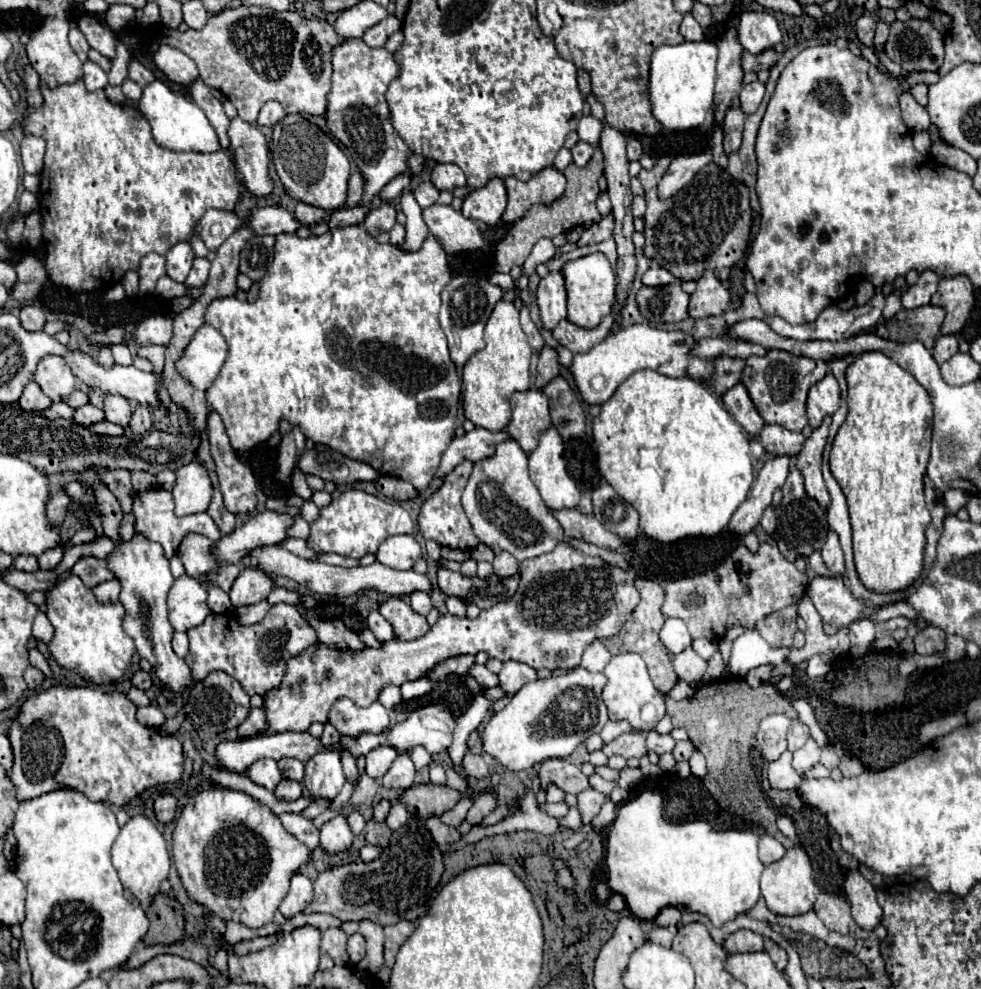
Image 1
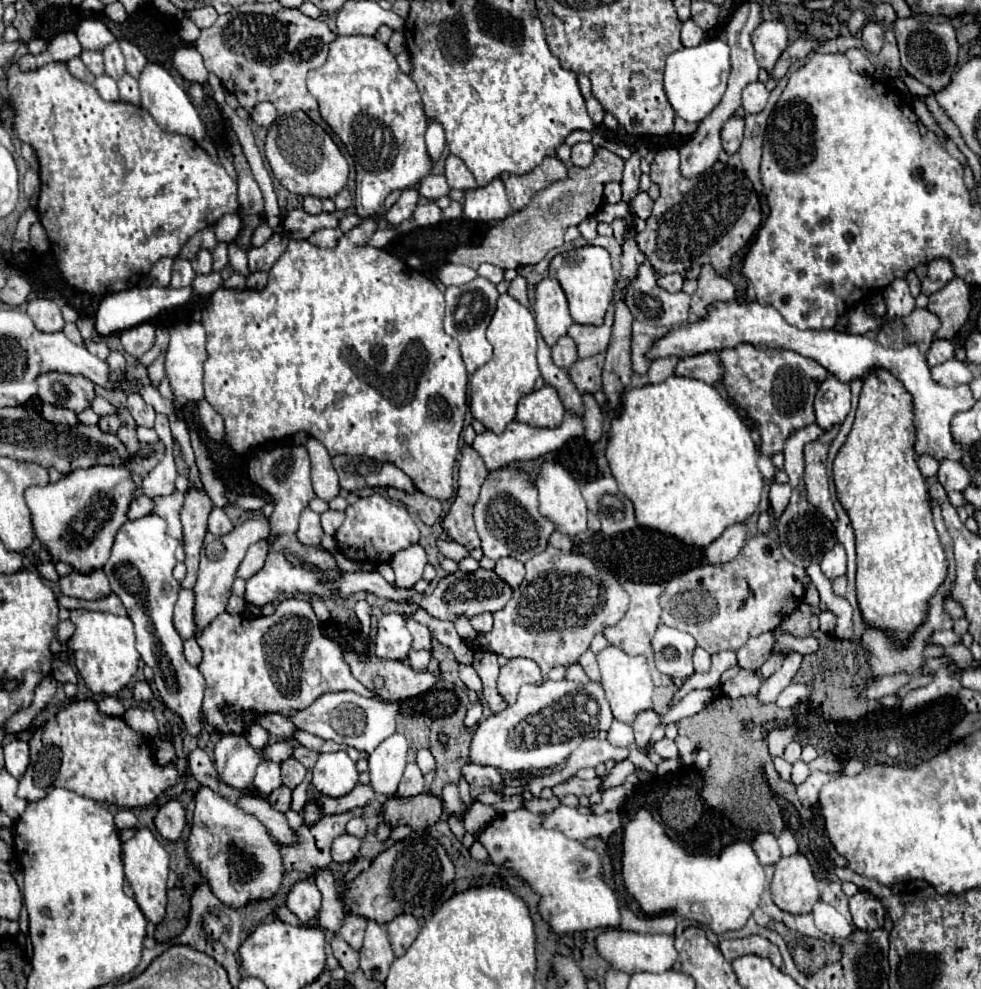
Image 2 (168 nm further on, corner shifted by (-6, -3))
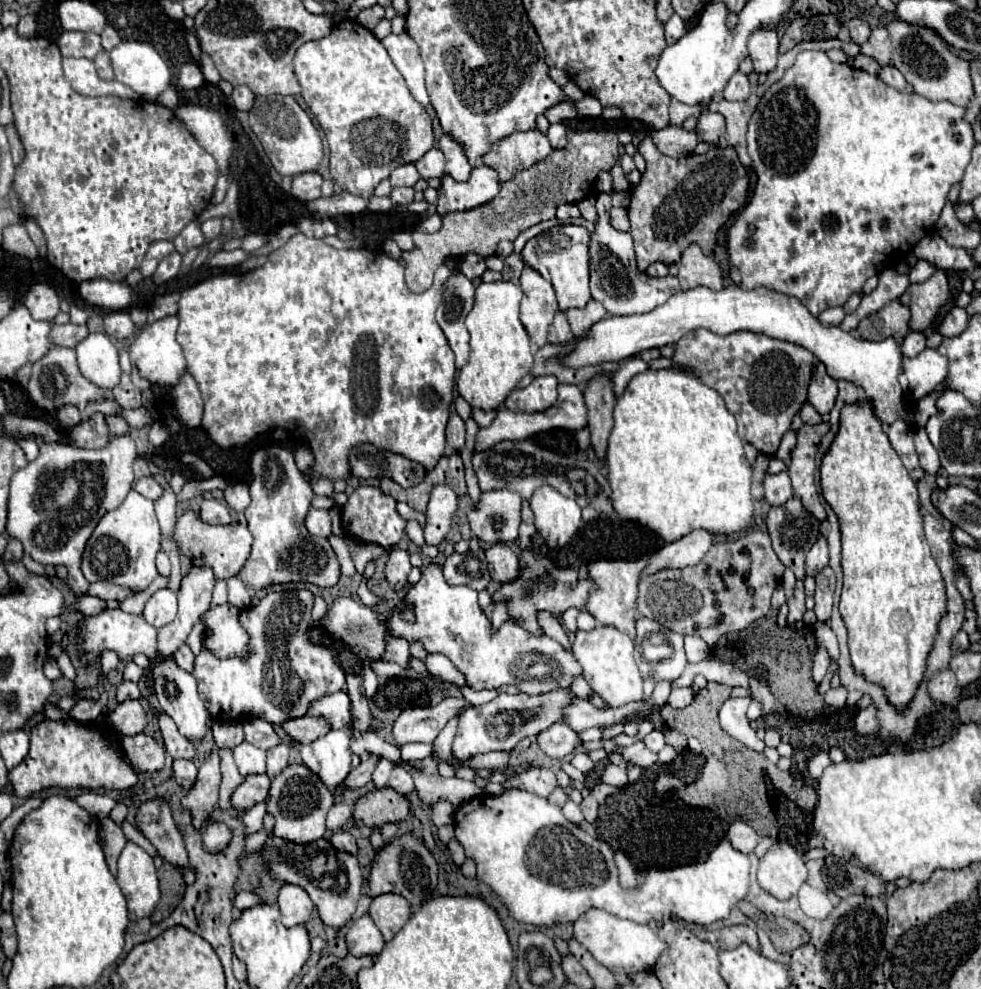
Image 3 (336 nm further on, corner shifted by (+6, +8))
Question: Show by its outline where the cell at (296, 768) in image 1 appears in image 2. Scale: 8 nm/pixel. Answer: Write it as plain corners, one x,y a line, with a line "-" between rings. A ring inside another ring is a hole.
294,757
282,761
282,783
290,789
294,789
296,785
300,785
304,781
306,769
302,763
298,763

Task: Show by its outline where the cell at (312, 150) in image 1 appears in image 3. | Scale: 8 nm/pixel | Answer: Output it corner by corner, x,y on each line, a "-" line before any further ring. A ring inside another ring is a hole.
260,96
256,98
250,110
250,128
258,136
266,156
270,158
272,166
282,176
296,176
302,172
316,172
322,158
324,148
316,126
312,124
310,116
298,106
292,96

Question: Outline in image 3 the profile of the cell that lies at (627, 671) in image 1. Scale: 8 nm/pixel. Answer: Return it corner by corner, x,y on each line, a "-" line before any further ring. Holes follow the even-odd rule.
596,626
590,632
576,632
574,646
572,646
574,658
582,666
582,676
590,684
594,692
598,692
612,708
624,706
634,700
642,700
642,674
638,670
638,664
634,660
634,642
616,628
610,626

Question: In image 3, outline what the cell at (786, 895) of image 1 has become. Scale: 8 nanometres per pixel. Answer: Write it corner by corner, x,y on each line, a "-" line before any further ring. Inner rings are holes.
776,842
760,860
758,884
774,898
792,898
804,882
806,864
788,842

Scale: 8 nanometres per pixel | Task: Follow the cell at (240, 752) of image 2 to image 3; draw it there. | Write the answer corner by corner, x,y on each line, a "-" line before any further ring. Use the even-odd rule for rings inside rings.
214,744
210,756
200,766
194,788
184,798
184,806
196,822
204,822
204,818
210,816
212,810
218,806
218,788
220,788
218,752
220,752
220,748

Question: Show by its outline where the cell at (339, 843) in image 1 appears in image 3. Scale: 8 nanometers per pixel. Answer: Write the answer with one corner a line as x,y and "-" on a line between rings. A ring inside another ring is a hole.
338,830
338,832
334,832
334,834
330,836
330,844
332,844
336,850
340,850
340,852
356,854
356,850
358,850
354,836
352,836
350,832
346,832
346,830

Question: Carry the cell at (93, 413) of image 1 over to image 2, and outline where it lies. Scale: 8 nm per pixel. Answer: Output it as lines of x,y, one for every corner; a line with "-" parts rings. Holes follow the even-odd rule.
116,415
102,417
102,419
100,419
100,423
98,423
98,427
100,427
102,431
108,431
108,433
118,433
120,425
122,425
122,421
120,421

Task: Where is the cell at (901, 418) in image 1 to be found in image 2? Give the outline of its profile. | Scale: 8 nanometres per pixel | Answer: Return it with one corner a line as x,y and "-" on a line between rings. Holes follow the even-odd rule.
878,369
864,379
854,425
834,459
832,475
838,501
848,513
856,535
856,597
862,619
868,627
884,631
892,641
908,643
916,629
926,621
928,603
946,579
948,561
934,529
926,483
916,465
912,399
890,371

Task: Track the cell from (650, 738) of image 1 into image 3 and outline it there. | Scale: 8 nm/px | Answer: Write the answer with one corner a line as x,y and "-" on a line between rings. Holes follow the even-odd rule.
652,730
646,738
644,744
652,750
652,752
660,752
664,748
664,734
660,730

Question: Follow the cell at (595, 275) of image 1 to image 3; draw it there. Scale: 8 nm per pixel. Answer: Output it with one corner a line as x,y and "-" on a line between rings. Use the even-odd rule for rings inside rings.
564,224
564,226
552,228
544,234
538,234
524,246
522,258
530,268
538,270
544,278
548,276
548,280
552,282
552,286
556,290
558,306
562,312
566,312
570,308
584,308
588,304
588,300
590,300
590,290
588,290
588,282
590,282
590,234
586,228

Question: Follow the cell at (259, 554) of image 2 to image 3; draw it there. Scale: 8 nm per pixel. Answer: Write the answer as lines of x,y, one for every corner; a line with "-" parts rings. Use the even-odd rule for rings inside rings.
184,512
178,520
176,520
176,542
180,546
180,552
186,554
194,564
206,564
214,570
216,578
228,578
240,572
240,568
244,566
248,554
250,554
250,546
252,546
252,534
248,530
246,524
228,524
228,526
210,526
206,522
202,522
198,516
194,516
192,512

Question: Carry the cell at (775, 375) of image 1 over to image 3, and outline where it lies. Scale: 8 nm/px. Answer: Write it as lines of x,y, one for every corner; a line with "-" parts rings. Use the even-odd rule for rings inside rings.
706,328
682,336
672,360
682,366
692,366
694,376
724,398
738,422
738,434
742,440
750,442
766,456
772,456
778,450
792,418
804,406
810,370
814,366
812,352
802,346
754,332
718,336

